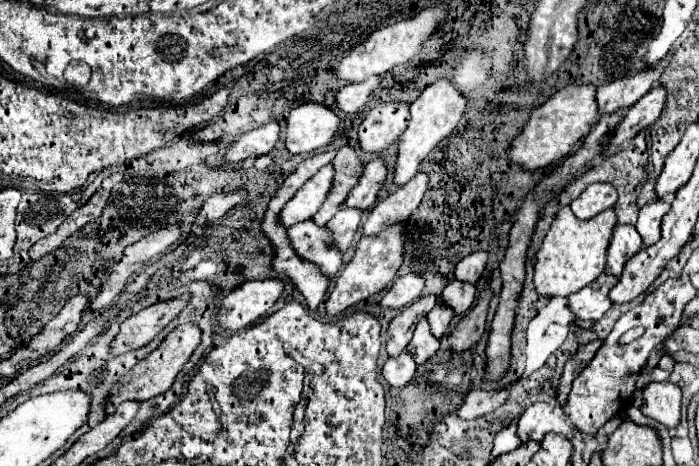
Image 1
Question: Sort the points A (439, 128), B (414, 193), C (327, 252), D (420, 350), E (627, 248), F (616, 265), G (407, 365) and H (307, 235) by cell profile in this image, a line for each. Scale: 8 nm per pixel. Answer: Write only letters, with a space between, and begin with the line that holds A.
A
B
C H
D
E F
G

